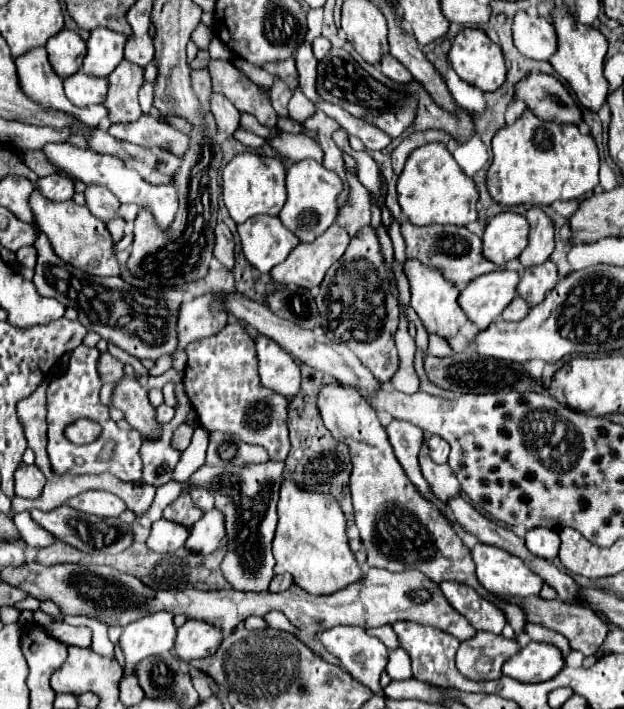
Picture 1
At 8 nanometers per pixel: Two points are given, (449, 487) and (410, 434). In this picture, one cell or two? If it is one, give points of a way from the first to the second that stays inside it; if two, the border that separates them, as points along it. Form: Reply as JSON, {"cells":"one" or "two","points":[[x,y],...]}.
{"cells":"two","points":[[426,438],[422,441],[418,455],[421,472],[424,479],[430,484],[432,493],[435,493],[440,501],[447,504]]}

